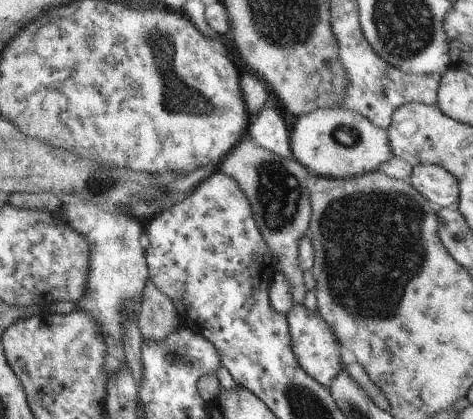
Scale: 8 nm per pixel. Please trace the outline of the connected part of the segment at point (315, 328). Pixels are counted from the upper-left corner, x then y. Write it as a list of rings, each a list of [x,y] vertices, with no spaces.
[[[295,303],[292,311],[286,313],[288,317],[288,327],[292,335],[292,349],[296,353],[296,359],[300,367],[317,379],[322,385],[331,387],[333,382],[341,375],[345,369],[345,359],[343,357],[344,347],[338,339],[335,329],[327,322],[327,319],[320,313],[319,307],[314,313],[310,313],[303,303]]]

